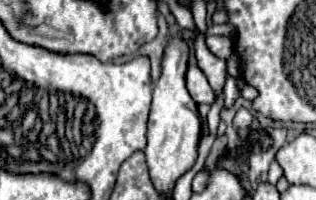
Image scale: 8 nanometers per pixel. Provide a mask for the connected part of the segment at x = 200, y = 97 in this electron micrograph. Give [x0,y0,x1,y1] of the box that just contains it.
[186,62,214,104]

